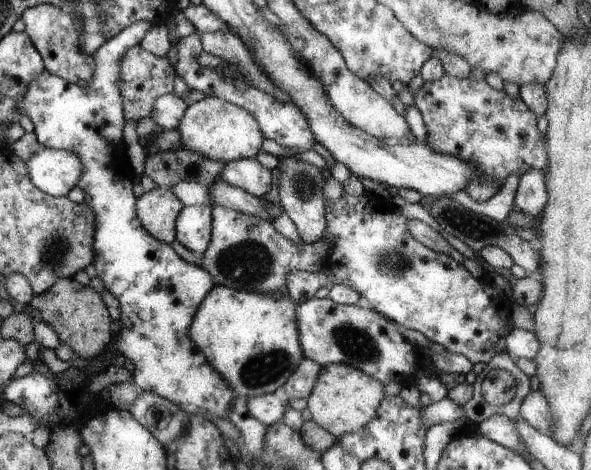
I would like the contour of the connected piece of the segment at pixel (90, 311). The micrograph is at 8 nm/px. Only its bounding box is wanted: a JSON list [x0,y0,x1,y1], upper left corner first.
[31,278,112,360]

